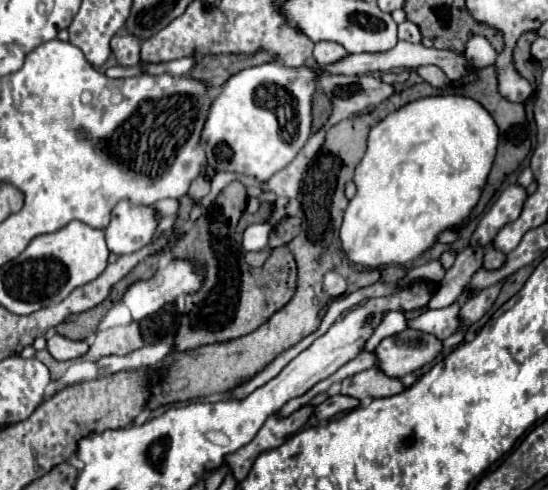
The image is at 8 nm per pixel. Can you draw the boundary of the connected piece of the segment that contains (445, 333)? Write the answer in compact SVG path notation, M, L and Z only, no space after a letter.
M452 302L450 306L438 310L428 308L416 318L406 318L406 326L434 334L438 340L446 340L452 332L456 332L456 328L460 328L460 302Z

